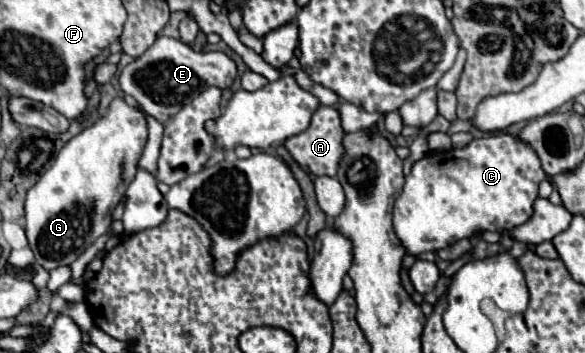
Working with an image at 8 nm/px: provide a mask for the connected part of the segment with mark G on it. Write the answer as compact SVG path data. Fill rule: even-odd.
M117 97L111 101L109 111L99 117L93 125L85 127L71 141L63 145L57 155L55 165L29 189L25 201L25 217L27 217L27 239L29 247L35 253L35 259L47 271L71 265L99 235L103 235L111 225L111 213L123 197L133 173L135 165L143 153L147 143L147 119L139 105L131 107L125 99Z

